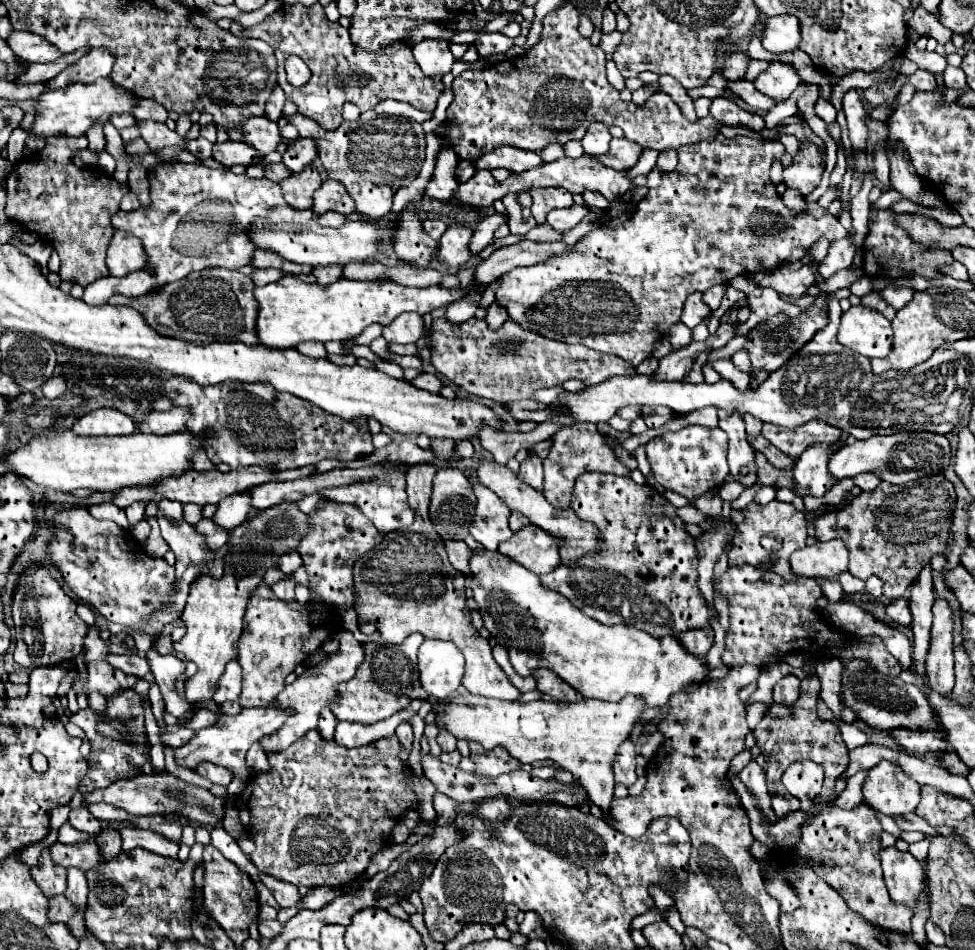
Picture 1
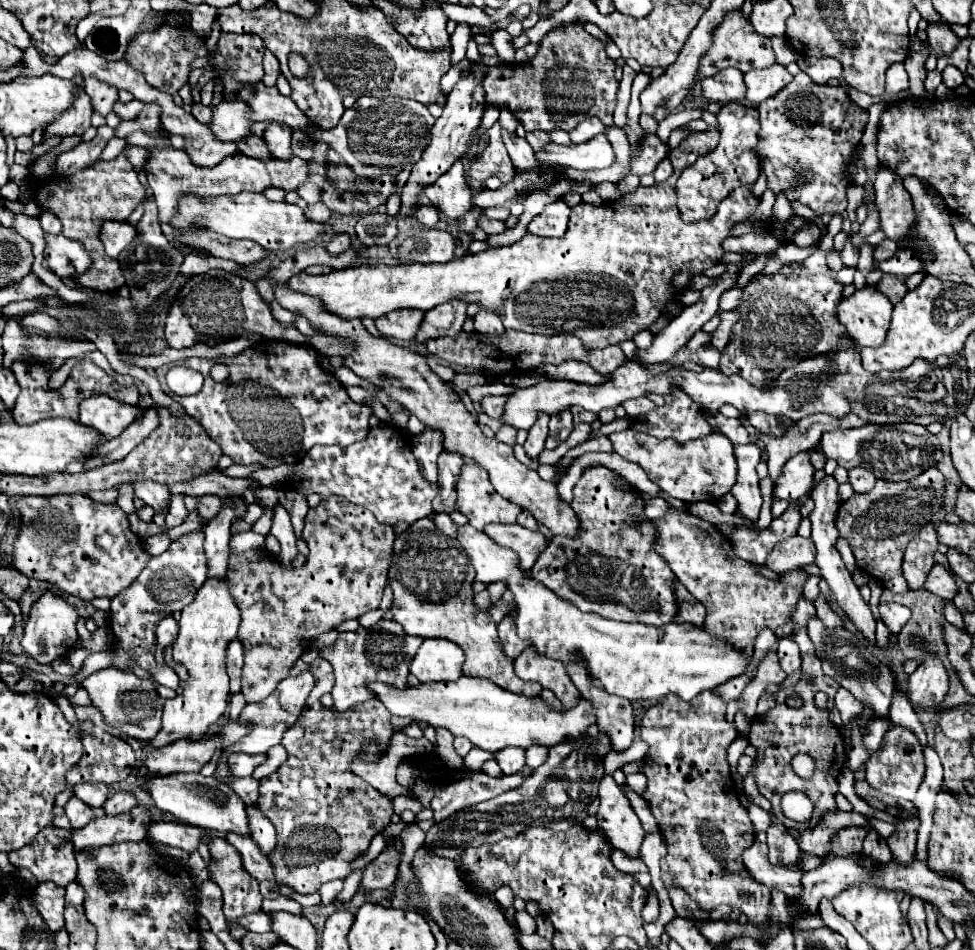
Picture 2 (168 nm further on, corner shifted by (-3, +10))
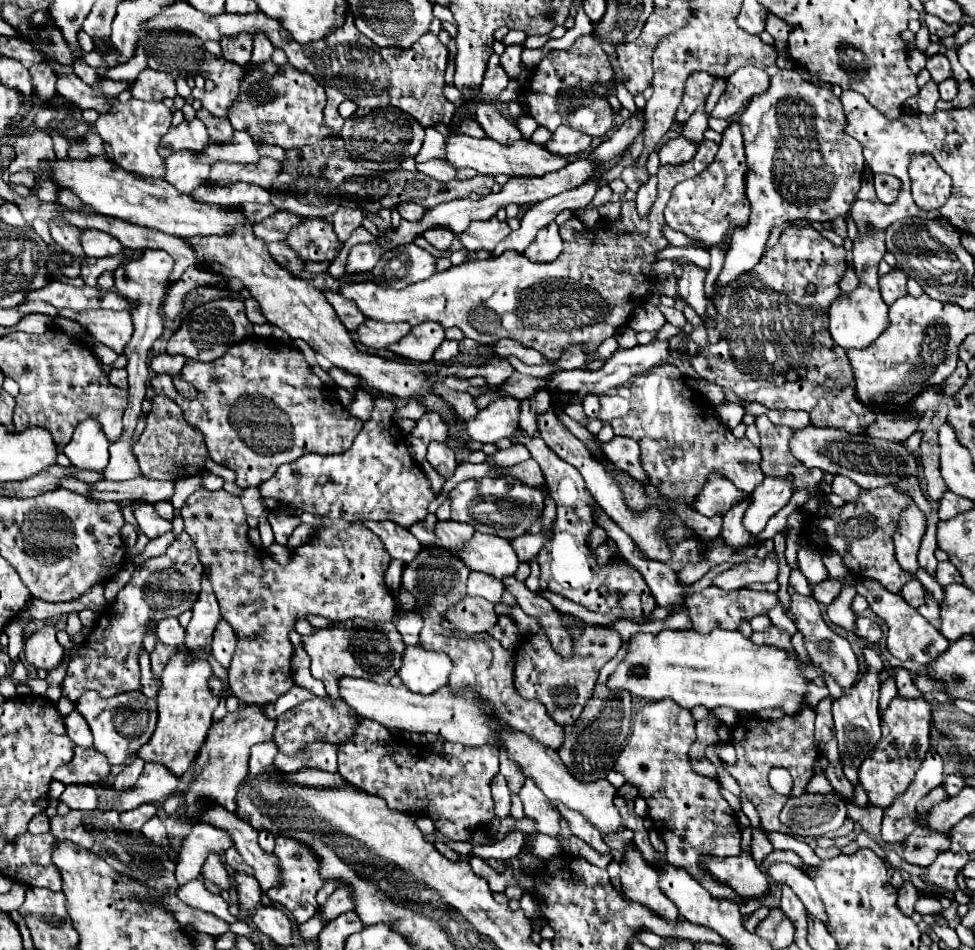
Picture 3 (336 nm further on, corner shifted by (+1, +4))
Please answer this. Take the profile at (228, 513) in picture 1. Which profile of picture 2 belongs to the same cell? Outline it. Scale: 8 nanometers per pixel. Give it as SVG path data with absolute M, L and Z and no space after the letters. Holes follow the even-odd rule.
M223 505L221 513L205 525L205 555L207 555L207 567L209 579L223 579L227 571L227 559L229 559L229 539L231 539L231 521L235 513L231 505Z

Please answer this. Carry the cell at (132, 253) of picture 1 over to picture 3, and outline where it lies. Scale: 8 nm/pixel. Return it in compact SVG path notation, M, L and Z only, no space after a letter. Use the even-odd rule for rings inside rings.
M87 229L83 233L81 245L83 245L85 255L89 257L109 257L123 251L123 245L115 237L103 231L95 231L95 229Z

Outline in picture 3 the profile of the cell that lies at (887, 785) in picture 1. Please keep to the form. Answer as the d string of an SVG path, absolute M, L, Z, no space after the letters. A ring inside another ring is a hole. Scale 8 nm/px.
M897 695L887 711L881 715L881 739L873 755L865 757L859 767L859 781L867 791L869 803L887 809L899 795L911 785L919 765L923 763L929 751L929 727L931 727L931 703L921 697L903 697Z

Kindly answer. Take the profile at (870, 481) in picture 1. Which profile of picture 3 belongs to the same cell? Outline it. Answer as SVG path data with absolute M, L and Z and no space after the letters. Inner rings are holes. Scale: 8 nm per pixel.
M839 475L839 477L833 479L831 491L837 493L839 497L843 497L845 501L855 501L861 495L861 487L855 481L851 481L849 477L843 477L843 475Z

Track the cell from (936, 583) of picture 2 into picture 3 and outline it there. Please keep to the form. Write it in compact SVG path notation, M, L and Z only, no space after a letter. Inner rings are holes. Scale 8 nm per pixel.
M911 579L905 587L903 587L903 593L901 593L901 597L911 605L911 607L921 607L923 603L925 603L925 587L923 587L923 583L919 581L919 579Z

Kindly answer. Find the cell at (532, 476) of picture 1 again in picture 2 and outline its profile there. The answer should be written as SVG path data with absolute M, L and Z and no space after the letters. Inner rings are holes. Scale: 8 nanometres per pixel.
M539 415L539 419L535 421L535 425L529 429L529 435L527 435L527 441L525 441L525 451L531 459L535 459L543 447L545 447L545 439L547 439L547 423L549 423L549 417L547 415Z

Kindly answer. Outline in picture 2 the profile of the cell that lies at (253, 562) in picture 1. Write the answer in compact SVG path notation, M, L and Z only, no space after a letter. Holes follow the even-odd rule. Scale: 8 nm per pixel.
M209 579L205 581L205 585L199 589L195 603L187 605L181 611L181 621L179 621L179 637L173 643L173 661L181 663L187 667L189 671L189 681L183 683L183 695L177 695L173 699L165 701L163 707L163 723L161 723L161 731L159 735L155 735L155 739L147 741L153 747L163 747L169 743L175 743L179 739L187 739L187 741L199 741L207 735L209 727L225 713L227 709L227 699L229 699L229 677L225 673L225 651L231 639L237 637L237 629L241 623L241 615L239 609L233 601L233 597L227 591L227 581L219 581L219 579Z

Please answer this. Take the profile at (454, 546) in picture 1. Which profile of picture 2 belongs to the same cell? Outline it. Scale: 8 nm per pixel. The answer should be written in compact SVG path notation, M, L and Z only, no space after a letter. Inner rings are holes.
M437 513L437 515L433 517L433 523L435 523L437 529L441 529L445 535L449 535L449 537L455 537L455 535L457 535L457 525L449 519L447 513Z

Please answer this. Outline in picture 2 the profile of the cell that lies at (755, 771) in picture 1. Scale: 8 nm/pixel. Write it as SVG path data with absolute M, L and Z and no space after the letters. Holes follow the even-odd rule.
M773 817L773 823L767 829L767 845L769 845L769 861L773 865L795 867L795 863L799 861L801 849L797 841L787 833L787 827L777 817Z

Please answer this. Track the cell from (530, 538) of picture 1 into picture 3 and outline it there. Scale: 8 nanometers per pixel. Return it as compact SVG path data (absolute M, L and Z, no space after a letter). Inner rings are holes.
M475 533L467 549L453 553L457 553L471 571L483 571L495 579L513 577L519 567L519 557L511 541L499 535Z

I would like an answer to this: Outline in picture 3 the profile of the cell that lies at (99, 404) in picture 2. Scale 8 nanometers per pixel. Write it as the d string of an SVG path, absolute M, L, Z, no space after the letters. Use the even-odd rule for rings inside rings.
M89 417L77 425L71 441L61 447L61 451L71 459L77 469L103 471L109 461L109 439L105 437L101 425Z

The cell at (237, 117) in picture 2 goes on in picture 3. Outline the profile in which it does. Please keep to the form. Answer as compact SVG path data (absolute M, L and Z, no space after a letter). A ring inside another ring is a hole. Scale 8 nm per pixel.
M201 119L183 121L177 127L171 127L169 133L161 139L159 155L169 157L179 149L191 149L191 151L203 151L211 145L209 131Z

